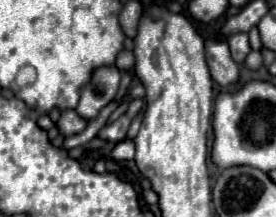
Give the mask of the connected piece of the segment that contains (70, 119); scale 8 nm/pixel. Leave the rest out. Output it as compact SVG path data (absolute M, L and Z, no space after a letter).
M73 109L71 111L63 111L59 121L57 121L57 129L59 129L59 135L61 137L71 137L71 135L77 135L81 133L85 127L89 125L87 119L79 117Z

